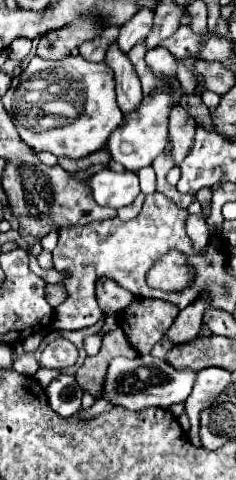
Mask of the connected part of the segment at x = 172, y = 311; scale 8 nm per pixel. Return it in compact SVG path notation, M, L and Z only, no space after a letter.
M137 297L125 311L121 311L119 325L139 353L149 353L153 345L173 325L179 309L167 301Z

